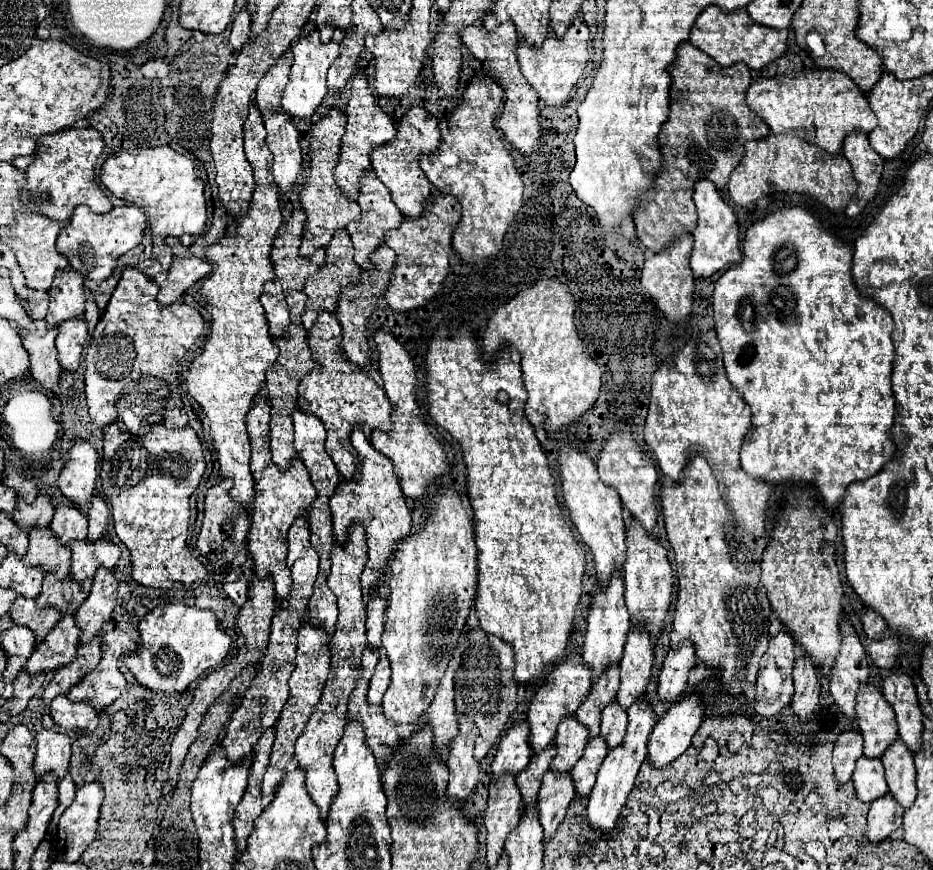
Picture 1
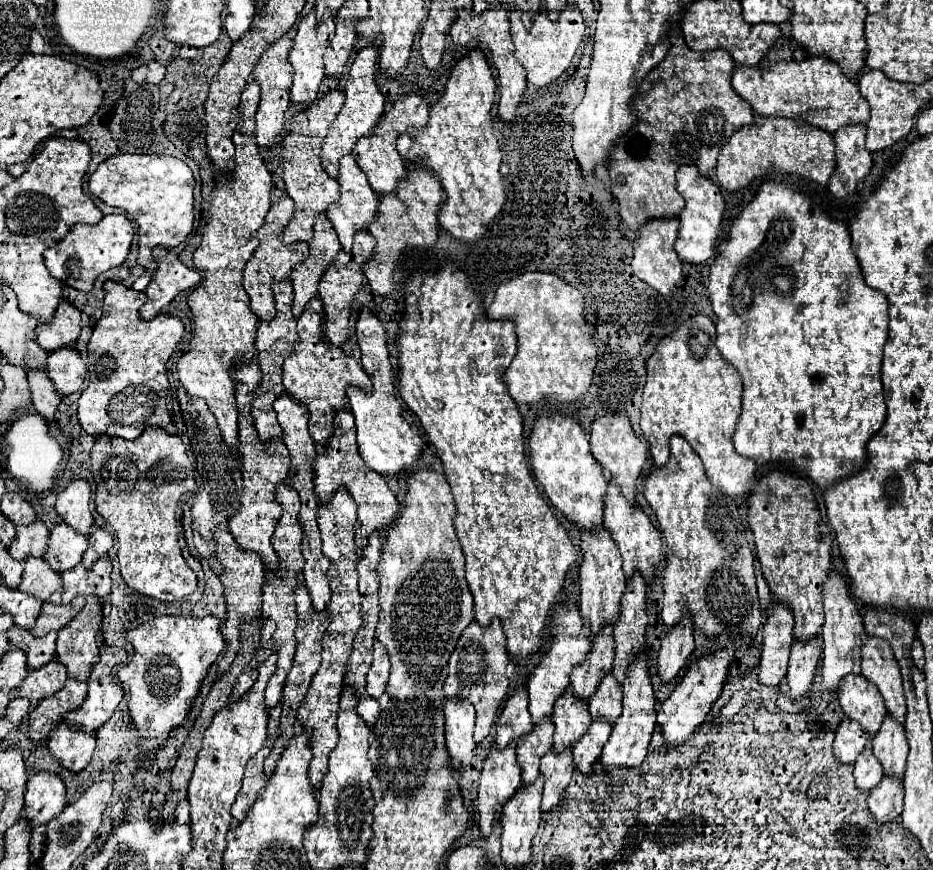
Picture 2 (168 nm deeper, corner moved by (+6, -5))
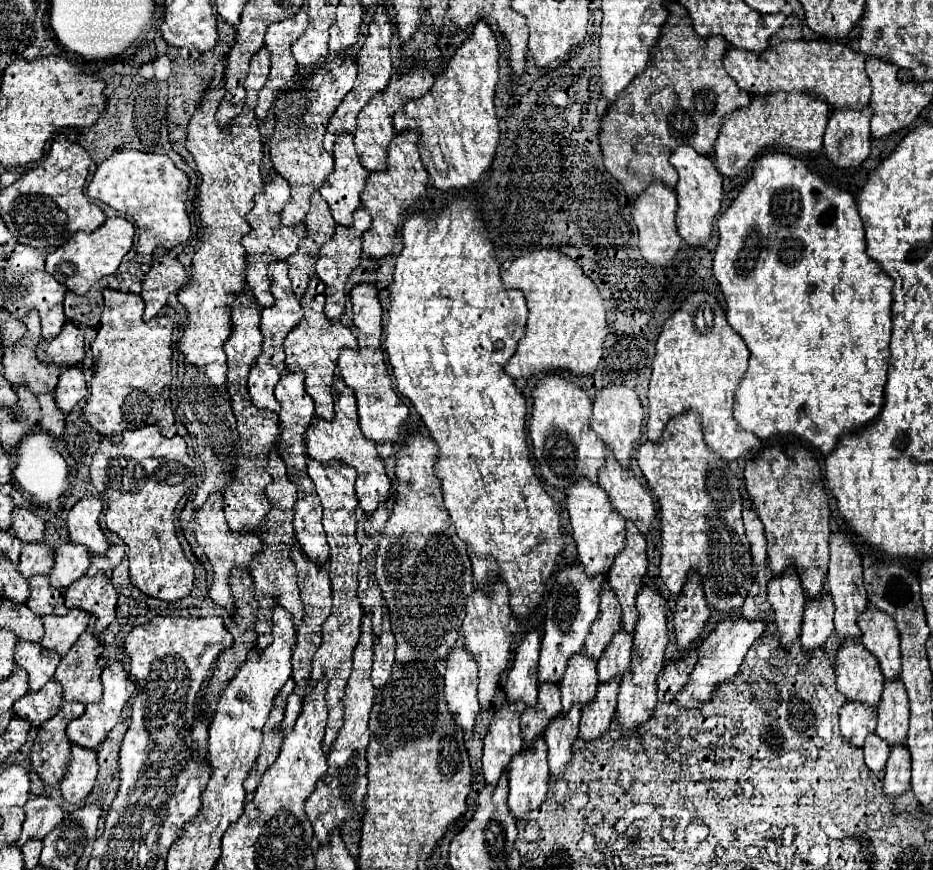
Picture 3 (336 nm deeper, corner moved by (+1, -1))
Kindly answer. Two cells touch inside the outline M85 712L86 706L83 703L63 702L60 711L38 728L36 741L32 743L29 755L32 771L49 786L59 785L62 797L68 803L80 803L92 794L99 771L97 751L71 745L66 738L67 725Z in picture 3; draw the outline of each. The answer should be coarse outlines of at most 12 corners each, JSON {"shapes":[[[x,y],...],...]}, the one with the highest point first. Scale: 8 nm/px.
{"shapes":[[[63,702],[38,728],[29,758],[49,786],[68,769],[72,745],[67,725],[85,712]],[[72,745],[59,784],[68,803],[92,794],[96,752]]]}

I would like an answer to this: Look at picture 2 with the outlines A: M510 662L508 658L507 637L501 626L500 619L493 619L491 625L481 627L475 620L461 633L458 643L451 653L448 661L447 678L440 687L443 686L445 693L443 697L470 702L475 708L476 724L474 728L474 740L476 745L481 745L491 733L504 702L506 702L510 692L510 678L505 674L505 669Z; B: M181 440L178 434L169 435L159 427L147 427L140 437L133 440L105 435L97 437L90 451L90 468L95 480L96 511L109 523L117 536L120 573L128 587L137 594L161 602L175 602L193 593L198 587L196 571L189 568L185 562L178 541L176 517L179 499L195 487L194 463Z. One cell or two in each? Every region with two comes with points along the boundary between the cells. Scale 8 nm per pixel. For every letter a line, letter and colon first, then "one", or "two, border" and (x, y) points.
A: one
B: one

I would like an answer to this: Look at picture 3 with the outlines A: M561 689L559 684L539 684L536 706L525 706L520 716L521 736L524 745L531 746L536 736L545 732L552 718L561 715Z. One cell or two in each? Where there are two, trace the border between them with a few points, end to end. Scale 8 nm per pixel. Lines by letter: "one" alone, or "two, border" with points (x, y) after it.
A: one

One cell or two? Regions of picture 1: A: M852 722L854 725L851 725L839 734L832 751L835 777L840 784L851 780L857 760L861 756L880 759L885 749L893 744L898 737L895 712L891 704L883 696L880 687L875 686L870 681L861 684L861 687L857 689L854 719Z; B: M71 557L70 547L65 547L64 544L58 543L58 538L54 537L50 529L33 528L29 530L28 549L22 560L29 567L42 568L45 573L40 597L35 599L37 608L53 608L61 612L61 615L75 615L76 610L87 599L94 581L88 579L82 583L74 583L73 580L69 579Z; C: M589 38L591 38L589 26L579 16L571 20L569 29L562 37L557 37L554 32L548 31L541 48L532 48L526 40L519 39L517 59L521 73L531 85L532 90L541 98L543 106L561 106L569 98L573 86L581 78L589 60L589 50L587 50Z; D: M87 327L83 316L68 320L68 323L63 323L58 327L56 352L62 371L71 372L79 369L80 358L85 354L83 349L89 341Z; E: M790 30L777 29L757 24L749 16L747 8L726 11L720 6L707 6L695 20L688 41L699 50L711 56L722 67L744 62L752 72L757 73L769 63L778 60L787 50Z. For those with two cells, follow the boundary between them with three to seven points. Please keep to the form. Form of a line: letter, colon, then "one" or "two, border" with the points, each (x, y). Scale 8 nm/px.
A: two, border (854, 724), (862, 736), (864, 754)
B: two, border (45, 573), (50, 572), (60, 580), (68, 579)
C: one
D: one
E: one

